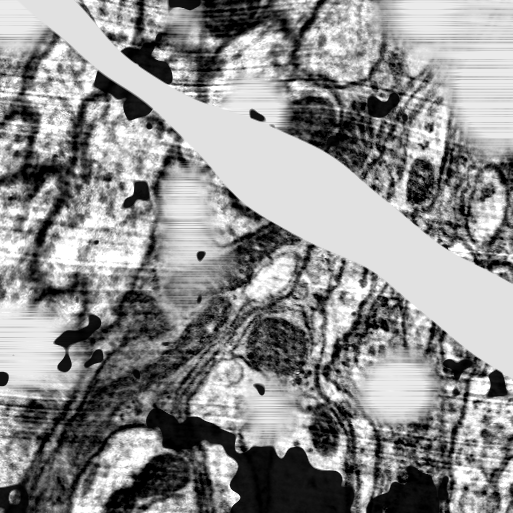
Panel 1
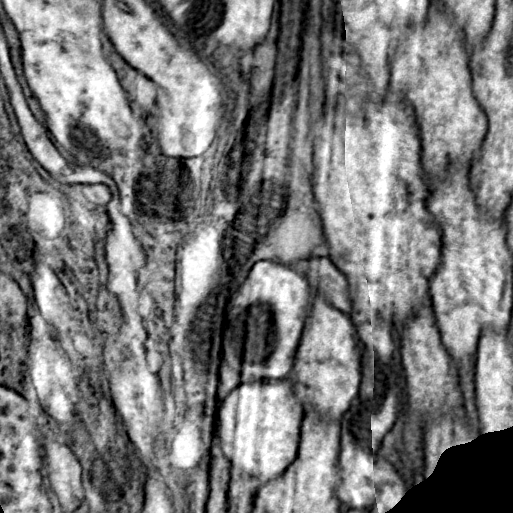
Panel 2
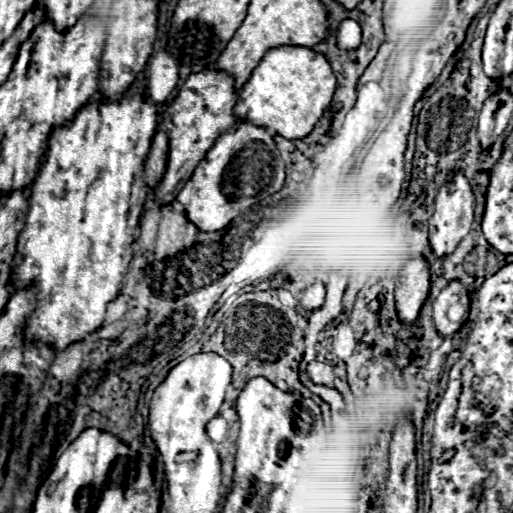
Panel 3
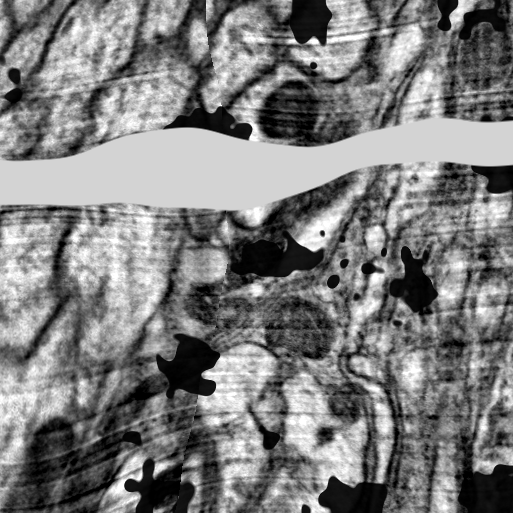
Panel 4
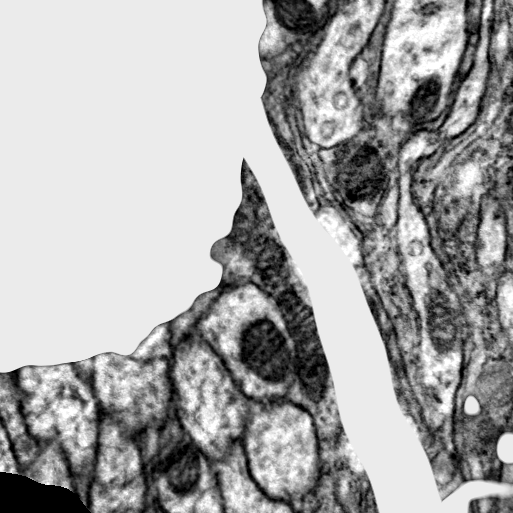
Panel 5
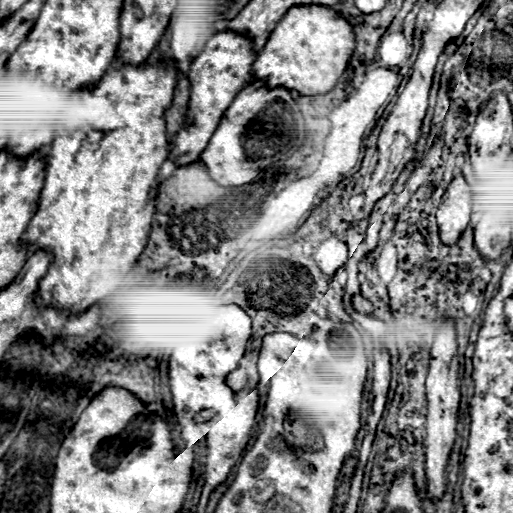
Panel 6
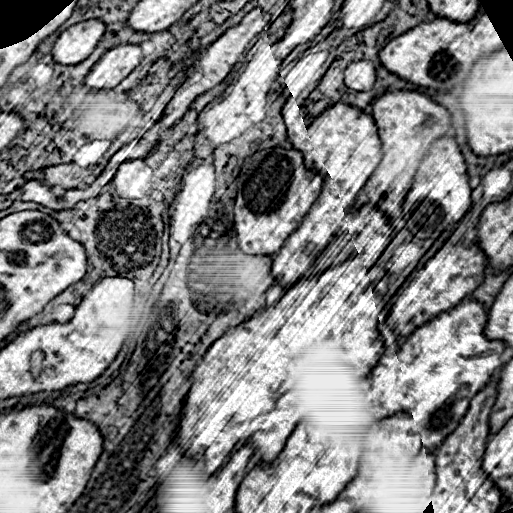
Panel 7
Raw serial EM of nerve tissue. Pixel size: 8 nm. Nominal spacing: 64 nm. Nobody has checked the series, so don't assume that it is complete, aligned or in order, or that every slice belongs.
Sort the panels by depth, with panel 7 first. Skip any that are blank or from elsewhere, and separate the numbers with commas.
7, 6, 3, 4, 2, 1, 5

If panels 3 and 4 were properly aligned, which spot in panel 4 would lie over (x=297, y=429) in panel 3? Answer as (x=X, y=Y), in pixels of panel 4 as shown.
(x=340, y=413)

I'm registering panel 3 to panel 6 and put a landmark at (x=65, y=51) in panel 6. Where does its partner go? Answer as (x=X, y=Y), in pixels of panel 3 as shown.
(x=41, y=96)

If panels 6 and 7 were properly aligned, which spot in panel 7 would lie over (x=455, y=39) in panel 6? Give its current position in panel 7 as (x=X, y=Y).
(x=286, y=11)

